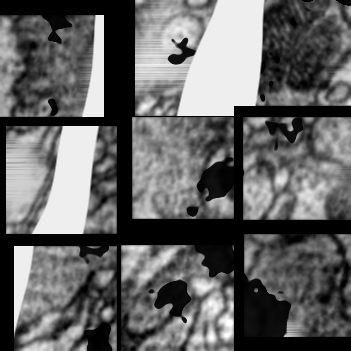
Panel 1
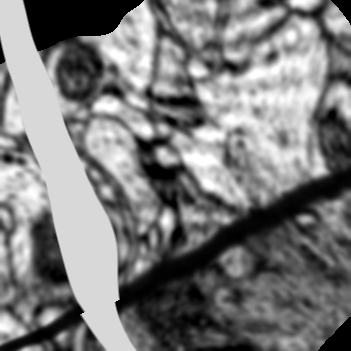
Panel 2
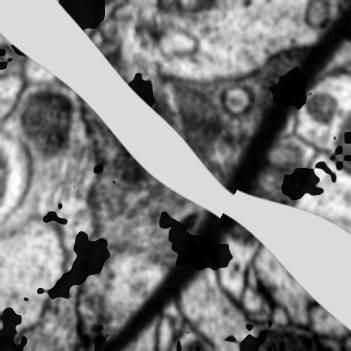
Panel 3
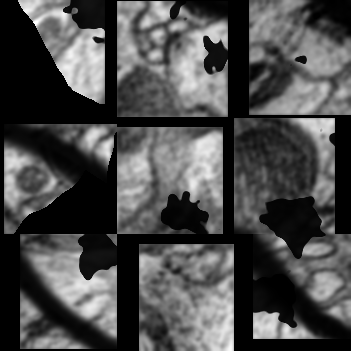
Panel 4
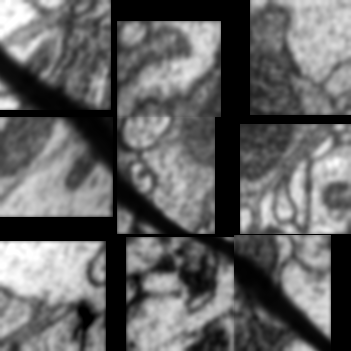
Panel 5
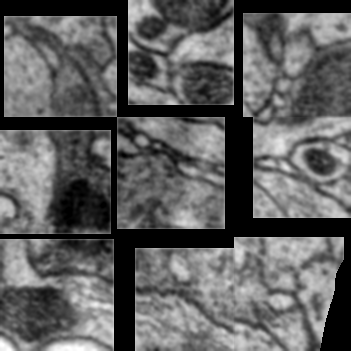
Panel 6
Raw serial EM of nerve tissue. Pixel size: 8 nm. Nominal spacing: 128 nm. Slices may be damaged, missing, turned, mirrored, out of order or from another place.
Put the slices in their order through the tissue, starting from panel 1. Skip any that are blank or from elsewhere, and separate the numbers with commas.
1, 2, 5, 4, 3, 6

